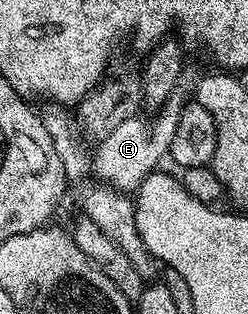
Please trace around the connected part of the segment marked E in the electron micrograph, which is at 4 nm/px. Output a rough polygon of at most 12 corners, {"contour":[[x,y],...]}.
{"contour":[[183,100],[97,143],[95,177],[134,192],[170,152]]}

